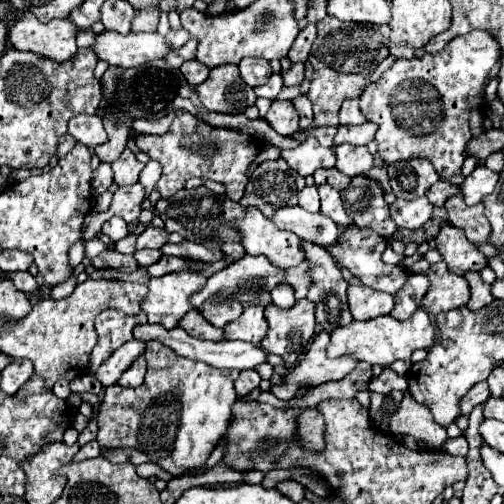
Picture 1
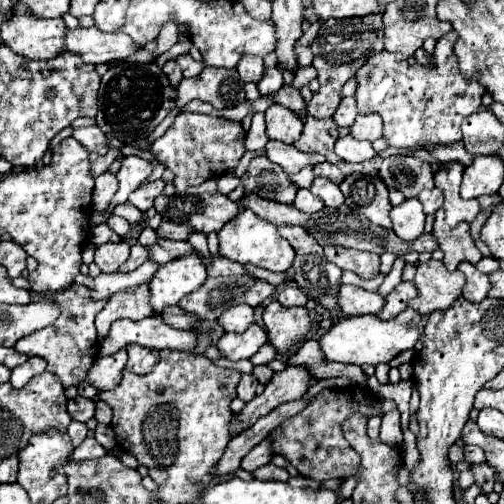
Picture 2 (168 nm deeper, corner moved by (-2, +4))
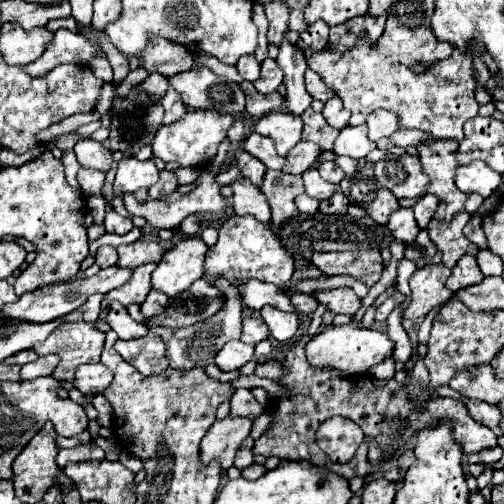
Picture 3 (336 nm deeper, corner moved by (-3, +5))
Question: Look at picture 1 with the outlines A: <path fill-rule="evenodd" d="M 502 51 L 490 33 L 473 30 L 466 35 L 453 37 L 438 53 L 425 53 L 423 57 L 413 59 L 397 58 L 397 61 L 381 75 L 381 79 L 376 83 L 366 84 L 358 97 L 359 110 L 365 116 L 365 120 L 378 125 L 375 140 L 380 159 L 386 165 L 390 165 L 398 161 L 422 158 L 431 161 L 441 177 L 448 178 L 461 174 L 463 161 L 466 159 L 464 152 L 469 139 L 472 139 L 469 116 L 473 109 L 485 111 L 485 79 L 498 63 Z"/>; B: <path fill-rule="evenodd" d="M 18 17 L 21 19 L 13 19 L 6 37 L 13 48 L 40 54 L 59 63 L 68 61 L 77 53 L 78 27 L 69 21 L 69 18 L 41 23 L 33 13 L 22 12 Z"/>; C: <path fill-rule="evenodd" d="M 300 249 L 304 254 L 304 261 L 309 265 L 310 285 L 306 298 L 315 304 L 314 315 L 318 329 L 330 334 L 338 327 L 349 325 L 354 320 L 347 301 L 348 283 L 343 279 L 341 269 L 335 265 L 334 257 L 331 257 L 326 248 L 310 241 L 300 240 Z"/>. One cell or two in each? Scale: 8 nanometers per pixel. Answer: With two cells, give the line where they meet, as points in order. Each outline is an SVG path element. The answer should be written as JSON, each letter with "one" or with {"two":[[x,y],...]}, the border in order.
{"A":"one","B":"one","C":"one"}

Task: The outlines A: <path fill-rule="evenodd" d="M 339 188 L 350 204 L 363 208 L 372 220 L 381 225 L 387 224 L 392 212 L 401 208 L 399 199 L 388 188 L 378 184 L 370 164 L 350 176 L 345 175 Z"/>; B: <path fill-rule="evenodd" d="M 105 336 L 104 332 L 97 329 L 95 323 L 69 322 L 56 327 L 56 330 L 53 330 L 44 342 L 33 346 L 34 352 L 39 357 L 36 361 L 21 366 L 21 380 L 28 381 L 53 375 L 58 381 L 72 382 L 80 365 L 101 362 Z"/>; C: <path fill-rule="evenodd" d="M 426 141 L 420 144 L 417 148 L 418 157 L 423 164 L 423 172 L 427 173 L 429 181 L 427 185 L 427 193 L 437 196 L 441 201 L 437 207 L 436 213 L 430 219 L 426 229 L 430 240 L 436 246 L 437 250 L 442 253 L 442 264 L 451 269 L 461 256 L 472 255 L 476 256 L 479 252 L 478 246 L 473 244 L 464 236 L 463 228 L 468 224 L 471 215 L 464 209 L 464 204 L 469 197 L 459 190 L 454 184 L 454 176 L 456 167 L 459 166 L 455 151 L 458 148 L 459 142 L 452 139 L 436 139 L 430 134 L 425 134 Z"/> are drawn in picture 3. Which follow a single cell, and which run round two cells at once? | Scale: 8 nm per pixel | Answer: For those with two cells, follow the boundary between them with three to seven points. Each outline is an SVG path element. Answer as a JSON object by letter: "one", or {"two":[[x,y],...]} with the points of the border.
{"A":"one","B":{"two":[[39,357],[48,353],[55,353],[57,355],[59,359],[53,374]]},"C":{"two":[[441,203],[444,205],[445,211],[449,216],[463,210]]}}

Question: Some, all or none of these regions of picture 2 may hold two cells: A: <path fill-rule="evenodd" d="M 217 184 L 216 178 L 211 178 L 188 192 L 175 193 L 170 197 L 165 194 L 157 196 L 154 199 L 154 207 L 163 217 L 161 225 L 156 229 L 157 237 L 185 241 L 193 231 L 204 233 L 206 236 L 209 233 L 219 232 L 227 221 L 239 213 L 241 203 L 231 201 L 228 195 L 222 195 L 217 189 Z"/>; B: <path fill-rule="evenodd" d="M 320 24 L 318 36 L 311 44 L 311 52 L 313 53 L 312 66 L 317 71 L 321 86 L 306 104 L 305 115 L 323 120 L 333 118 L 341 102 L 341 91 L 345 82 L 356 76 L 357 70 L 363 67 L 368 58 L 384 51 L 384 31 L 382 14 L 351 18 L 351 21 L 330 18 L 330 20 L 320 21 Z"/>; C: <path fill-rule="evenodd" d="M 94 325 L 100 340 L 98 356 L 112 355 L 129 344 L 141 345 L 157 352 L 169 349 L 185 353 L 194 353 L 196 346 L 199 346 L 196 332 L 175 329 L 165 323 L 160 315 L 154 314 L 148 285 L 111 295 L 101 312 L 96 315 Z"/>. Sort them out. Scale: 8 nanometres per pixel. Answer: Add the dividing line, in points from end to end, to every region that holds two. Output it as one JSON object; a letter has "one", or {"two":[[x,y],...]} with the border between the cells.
{"A":{"two":[[163,220],[185,223],[194,230]]},"B":"one","C":{"two":[[153,314],[151,313],[139,320],[121,318],[110,327],[106,336],[100,340]]}}

